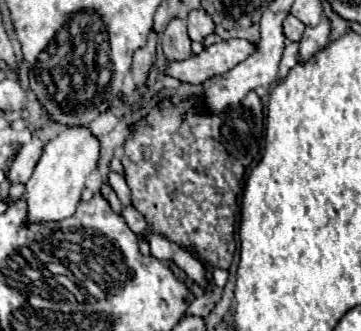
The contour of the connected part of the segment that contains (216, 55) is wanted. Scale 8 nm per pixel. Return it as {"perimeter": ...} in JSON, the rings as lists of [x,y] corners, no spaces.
{"perimeter":[[[240,38],[220,40],[204,48],[200,54],[192,54],[188,60],[168,62],[162,72],[180,82],[202,84],[204,80],[216,74],[228,72],[230,68],[246,60],[250,52],[254,52],[254,44],[250,44],[248,40],[240,40]]]}

